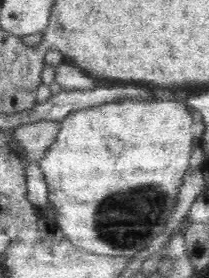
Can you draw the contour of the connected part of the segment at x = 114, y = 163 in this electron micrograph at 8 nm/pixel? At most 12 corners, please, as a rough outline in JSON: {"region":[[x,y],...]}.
{"region":[[188,109],[73,111],[38,163],[50,227],[128,258],[160,233]]}

